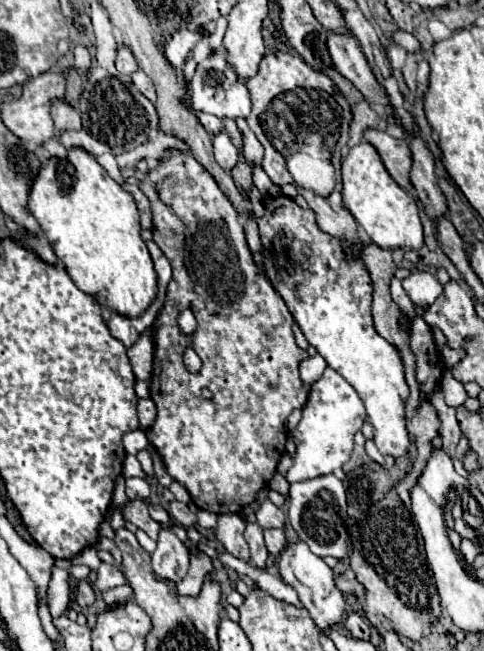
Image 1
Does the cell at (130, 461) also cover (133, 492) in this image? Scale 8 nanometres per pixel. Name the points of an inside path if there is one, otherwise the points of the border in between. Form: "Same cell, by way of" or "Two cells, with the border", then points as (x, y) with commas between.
Two cells, with the border (126, 478), (130, 478), (131, 476), (138, 476), (139, 478), (150, 481)

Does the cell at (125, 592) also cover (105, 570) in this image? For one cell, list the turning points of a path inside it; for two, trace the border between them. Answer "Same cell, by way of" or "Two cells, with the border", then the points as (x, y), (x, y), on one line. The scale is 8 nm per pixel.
Two cells, with the border (99, 594), (104, 591), (109, 591), (114, 587), (119, 587), (127, 584)

